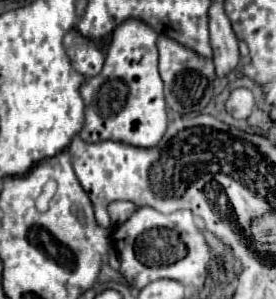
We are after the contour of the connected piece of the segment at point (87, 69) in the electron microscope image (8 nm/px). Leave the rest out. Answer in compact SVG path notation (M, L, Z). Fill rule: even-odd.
M71 28L63 38L63 46L71 58L73 68L87 78L97 76L103 70L109 44L111 44L111 36L97 40L83 36L77 28Z

